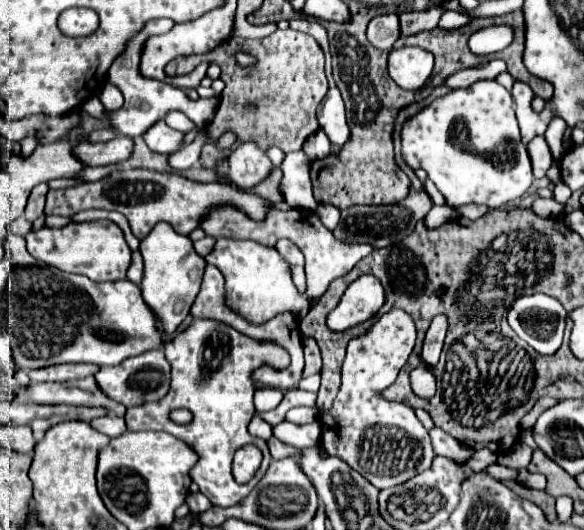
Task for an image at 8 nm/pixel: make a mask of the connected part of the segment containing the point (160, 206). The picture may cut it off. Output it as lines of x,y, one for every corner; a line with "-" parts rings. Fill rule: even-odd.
129,168
129,170
113,170
109,176
97,180
97,182
91,182
91,184
79,184
79,186
71,186
71,188
63,188
63,190
49,190
47,194
47,204
45,204
45,214
57,214
57,216
73,216
81,210
87,210
87,208
103,208
103,210
117,210
121,212
123,216
127,216
129,224
131,224
131,230
133,234
143,240
157,222
169,222
179,234
189,234
193,228
199,226
199,220
201,216
211,208
211,206
217,206
217,204
233,204
237,208
243,208
249,216
253,218
265,218
265,210
269,206
277,206
277,204
271,204
259,196
253,196
249,192
241,192
241,190
235,190
231,186
223,186
223,184
199,184
199,182
193,182
185,176
179,176
179,174
173,174
173,172
157,172
157,170
147,170
147,168

